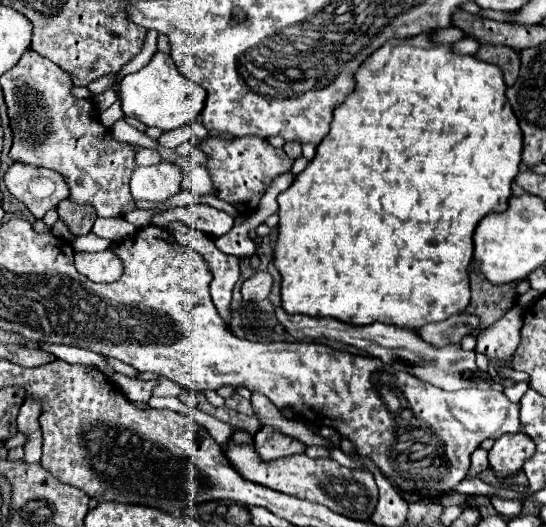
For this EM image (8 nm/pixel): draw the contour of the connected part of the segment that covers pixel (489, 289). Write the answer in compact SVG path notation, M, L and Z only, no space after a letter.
M470 272L470 290L472 298L464 312L480 316L480 324L476 332L472 332L472 336L478 336L484 328L500 320L506 310L510 310L518 302L516 284L488 284L488 280L480 276L480 272Z

